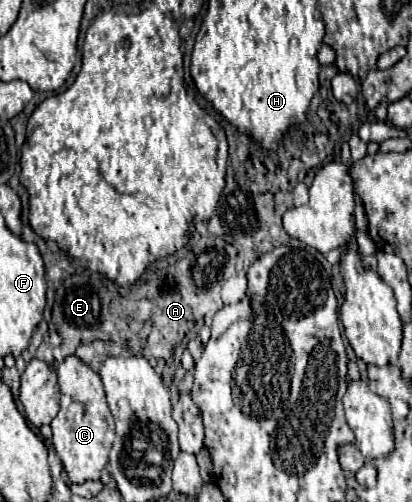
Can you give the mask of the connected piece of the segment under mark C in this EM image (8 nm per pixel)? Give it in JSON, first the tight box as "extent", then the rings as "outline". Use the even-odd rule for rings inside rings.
{"extent":[51,355,115,483],"outline":[[[75,355],[65,357],[57,365],[59,413],[51,421],[53,449],[59,455],[63,469],[73,483],[97,481],[109,461],[109,449],[115,439],[115,425],[107,407],[101,377]]]}

